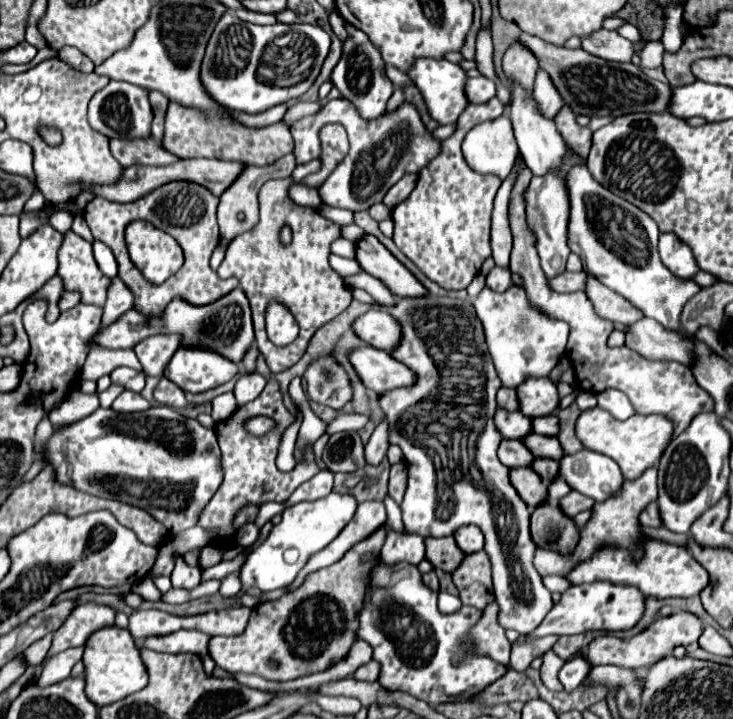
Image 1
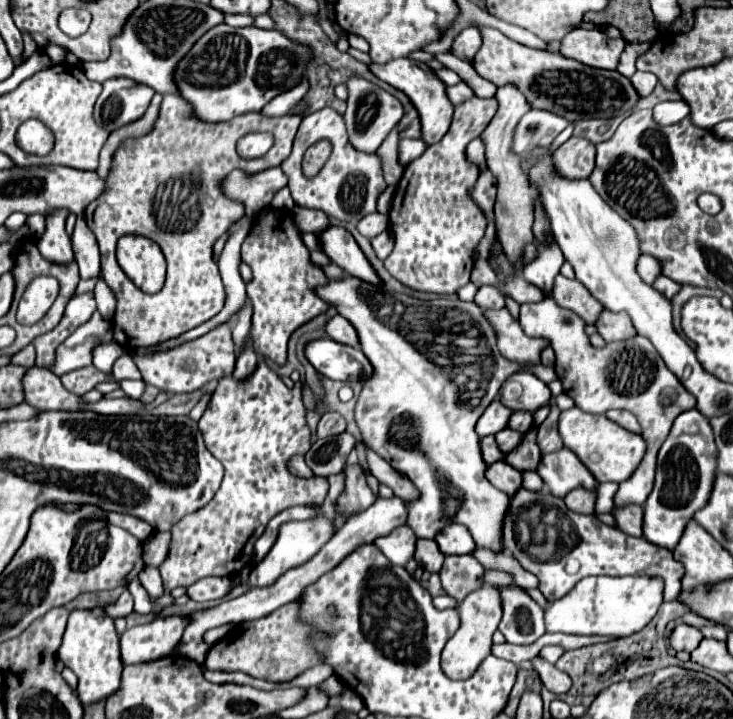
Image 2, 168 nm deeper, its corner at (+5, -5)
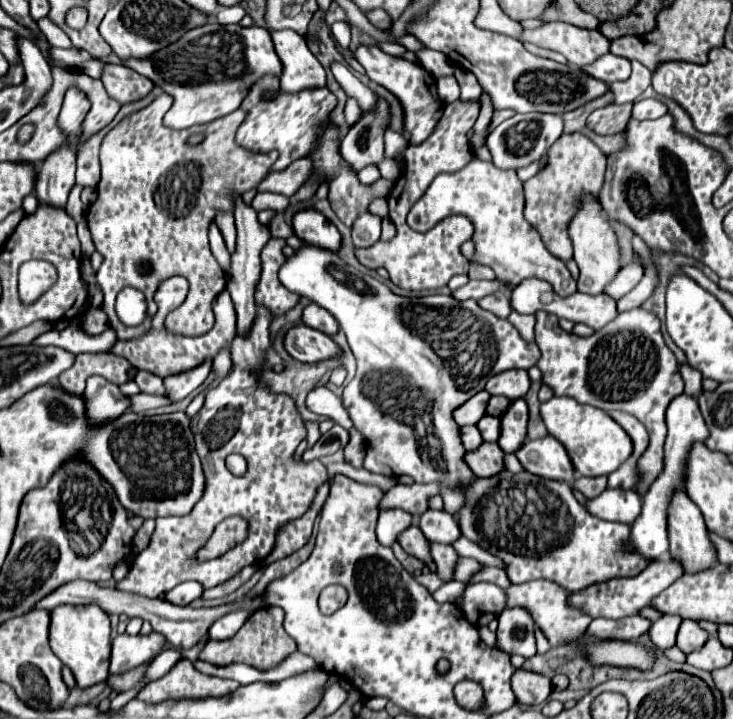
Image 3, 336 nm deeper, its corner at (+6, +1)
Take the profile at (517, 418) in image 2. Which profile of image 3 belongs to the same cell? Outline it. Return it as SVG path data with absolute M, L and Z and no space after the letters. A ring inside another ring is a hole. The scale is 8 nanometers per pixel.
M491 397L491 399L489 399L489 405L487 405L487 415L501 417L501 415L507 411L509 403L511 403L511 401L505 399L505 397Z

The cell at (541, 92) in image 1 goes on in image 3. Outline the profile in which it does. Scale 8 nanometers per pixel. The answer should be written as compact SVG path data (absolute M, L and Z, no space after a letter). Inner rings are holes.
M519 113L501 123L495 131L487 135L487 147L493 155L493 163L499 169L517 169L529 165L535 159L541 159L547 149L559 139L563 133L563 119L561 115L553 113Z

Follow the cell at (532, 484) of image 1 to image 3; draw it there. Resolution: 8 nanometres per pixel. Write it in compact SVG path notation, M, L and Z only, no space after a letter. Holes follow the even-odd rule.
M483 443L477 451L469 451L465 461L477 477L491 477L505 471L505 453L497 443Z

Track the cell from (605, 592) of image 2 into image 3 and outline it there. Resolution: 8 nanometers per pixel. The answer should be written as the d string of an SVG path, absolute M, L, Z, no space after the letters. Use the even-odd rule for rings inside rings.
M661 557L653 563L649 563L639 575L635 577L615 577L609 581L601 581L601 583L593 583L585 589L573 591L569 593L569 607L579 609L581 613L589 615L589 617L603 617L603 619L623 619L623 617L631 617L631 615L639 615L641 609L649 607L653 603L653 599L665 589L669 587L673 581L677 581L683 575L683 567L681 563L677 563L671 557Z

